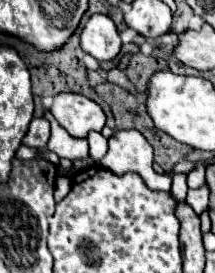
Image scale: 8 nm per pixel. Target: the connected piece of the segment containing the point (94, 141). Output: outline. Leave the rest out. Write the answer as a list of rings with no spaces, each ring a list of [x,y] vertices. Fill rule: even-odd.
[[[90,132],[88,144],[90,144],[90,158],[94,162],[100,162],[102,156],[108,152],[108,140],[100,132]]]

